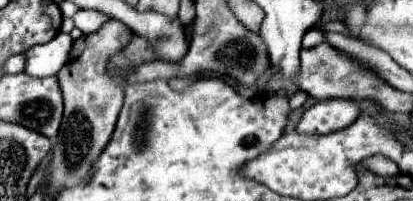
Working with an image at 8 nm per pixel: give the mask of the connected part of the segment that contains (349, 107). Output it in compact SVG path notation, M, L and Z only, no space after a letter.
M334 99L334 101L320 101L312 105L296 125L296 133L300 135L328 135L338 129L348 127L358 119L360 111L354 101Z

